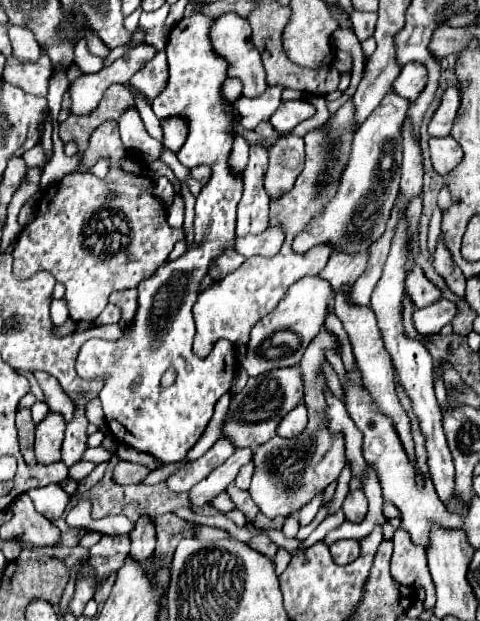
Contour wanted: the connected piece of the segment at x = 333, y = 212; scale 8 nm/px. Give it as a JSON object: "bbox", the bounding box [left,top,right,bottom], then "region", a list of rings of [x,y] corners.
{"bbox":[293,92,409,254],"region":[[[389,92],[365,124],[353,134],[351,152],[345,170],[341,172],[337,192],[333,200],[323,208],[321,214],[311,218],[311,222],[293,238],[293,252],[303,254],[319,244],[329,244],[333,250],[345,254],[357,254],[371,248],[387,226],[391,210],[399,194],[401,176],[401,120],[405,120],[409,100],[401,100],[395,92]]]}

